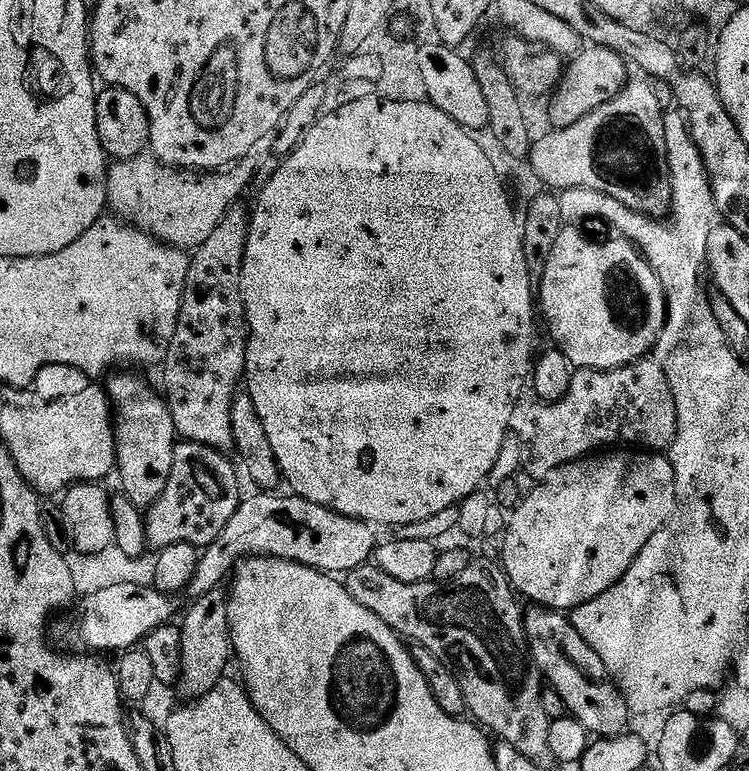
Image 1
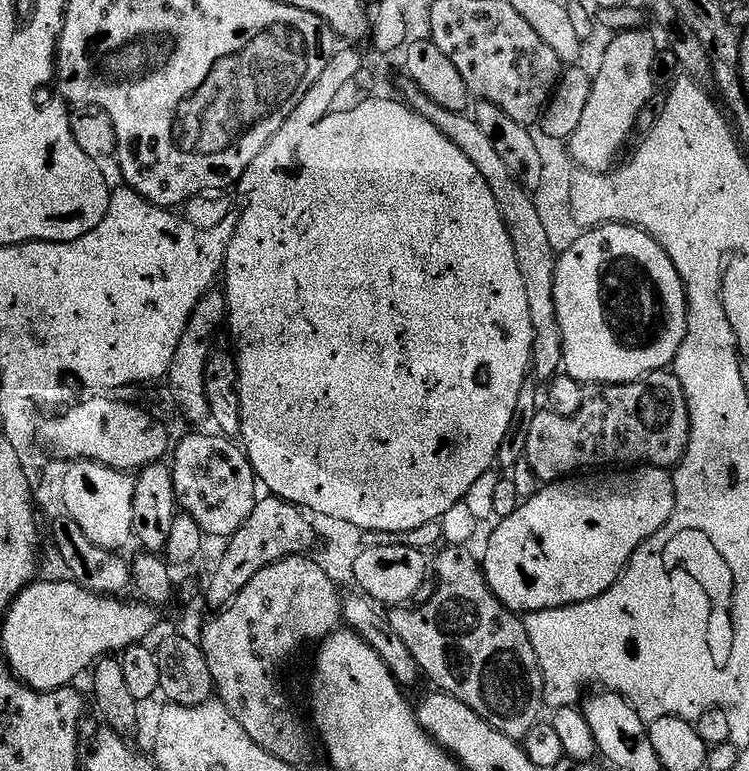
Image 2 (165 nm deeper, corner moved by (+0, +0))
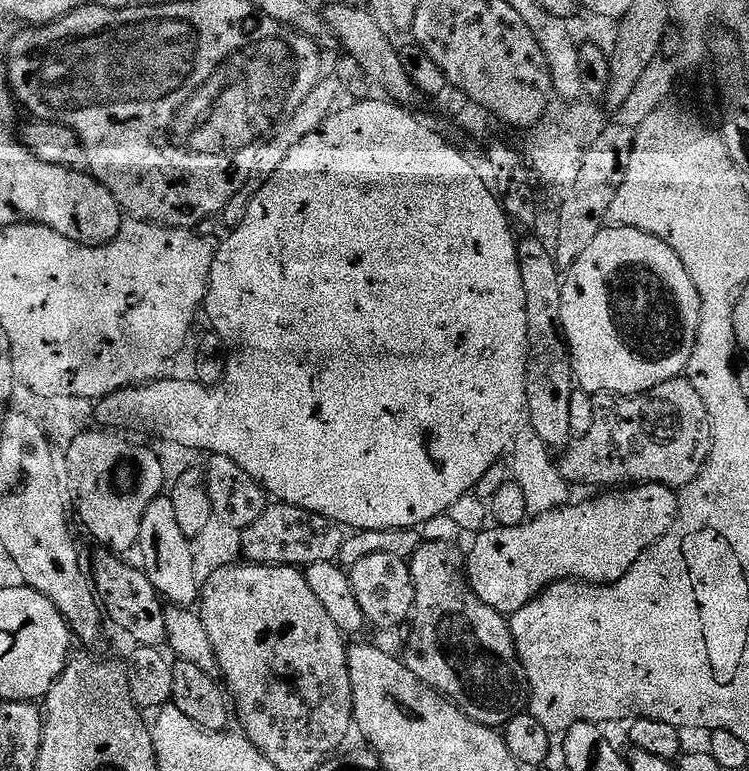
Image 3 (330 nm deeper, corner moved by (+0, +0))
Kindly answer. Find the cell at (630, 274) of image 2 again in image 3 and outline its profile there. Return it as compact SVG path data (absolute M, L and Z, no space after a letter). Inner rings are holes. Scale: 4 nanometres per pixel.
M604 226L600 233L594 238L578 260L574 262L571 269L566 272L560 285L562 290L562 310L560 311L560 327L568 341L568 350L572 357L572 375L575 383L589 394L612 392L616 396L637 396L640 392L648 392L654 386L658 386L667 380L674 380L685 375L690 354L694 350L694 342L698 338L698 326L702 318L702 302L698 298L698 290L686 270L682 266L682 258L666 246L658 238L646 234L642 230L633 228L621 228L619 226Z

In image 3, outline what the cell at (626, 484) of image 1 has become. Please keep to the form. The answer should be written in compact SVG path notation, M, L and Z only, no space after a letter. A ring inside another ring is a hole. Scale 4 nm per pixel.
M638 484L623 490L596 494L585 504L569 502L564 507L531 517L530 522L502 528L489 527L475 537L472 549L466 552L466 575L474 595L494 610L511 614L522 610L535 598L560 580L586 584L613 584L621 580L650 546L654 546L672 528L680 505L677 493L661 484Z

